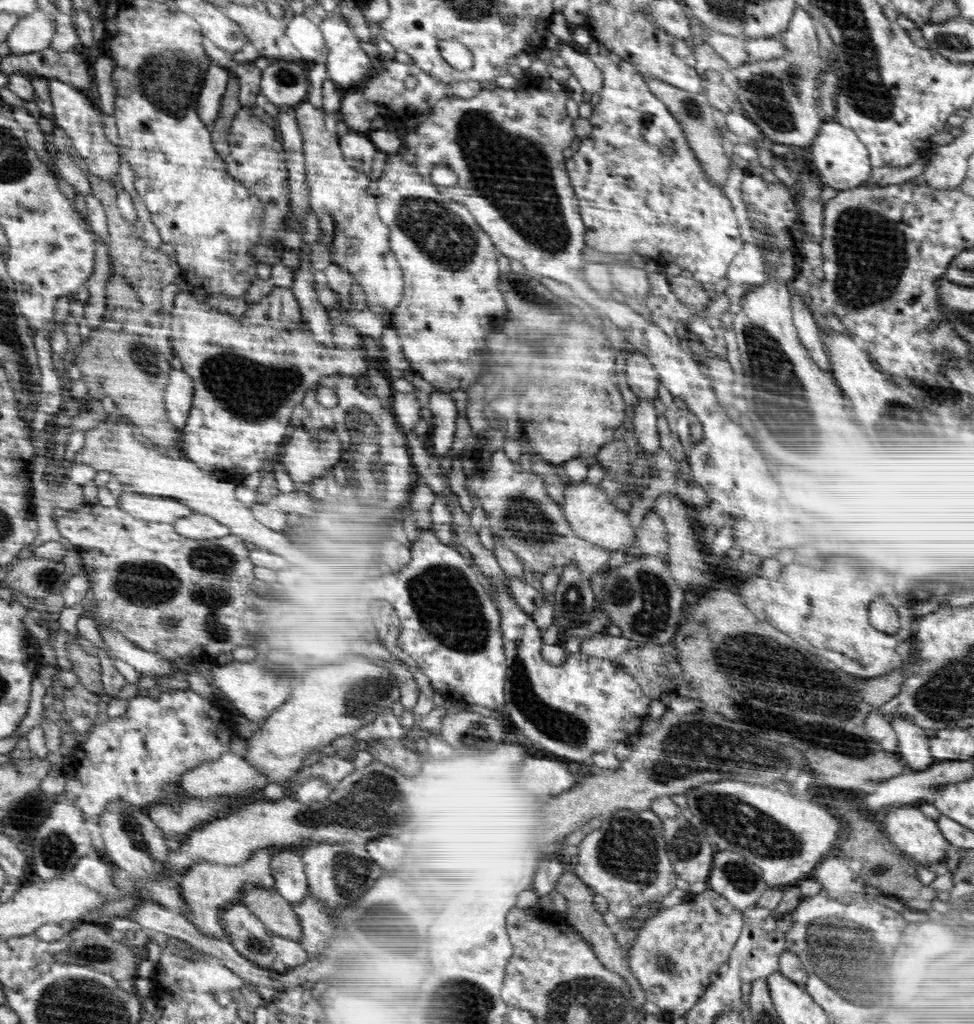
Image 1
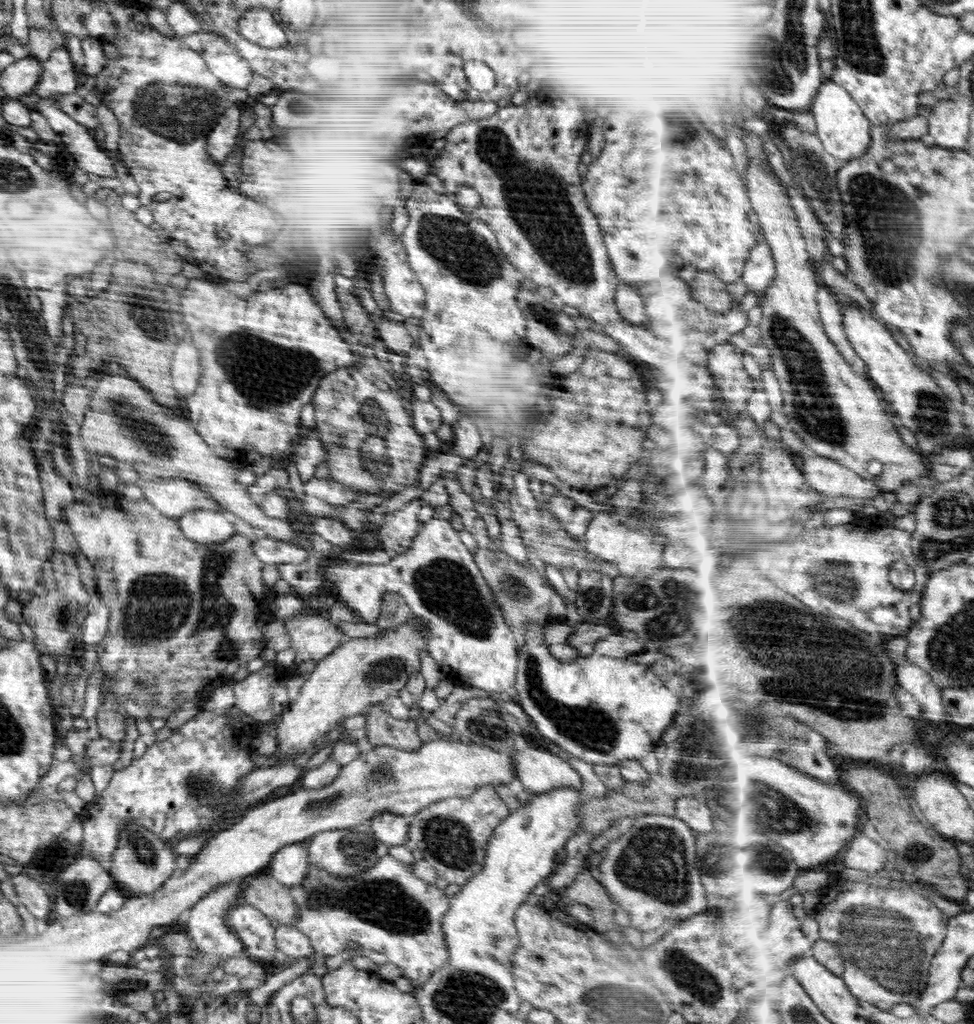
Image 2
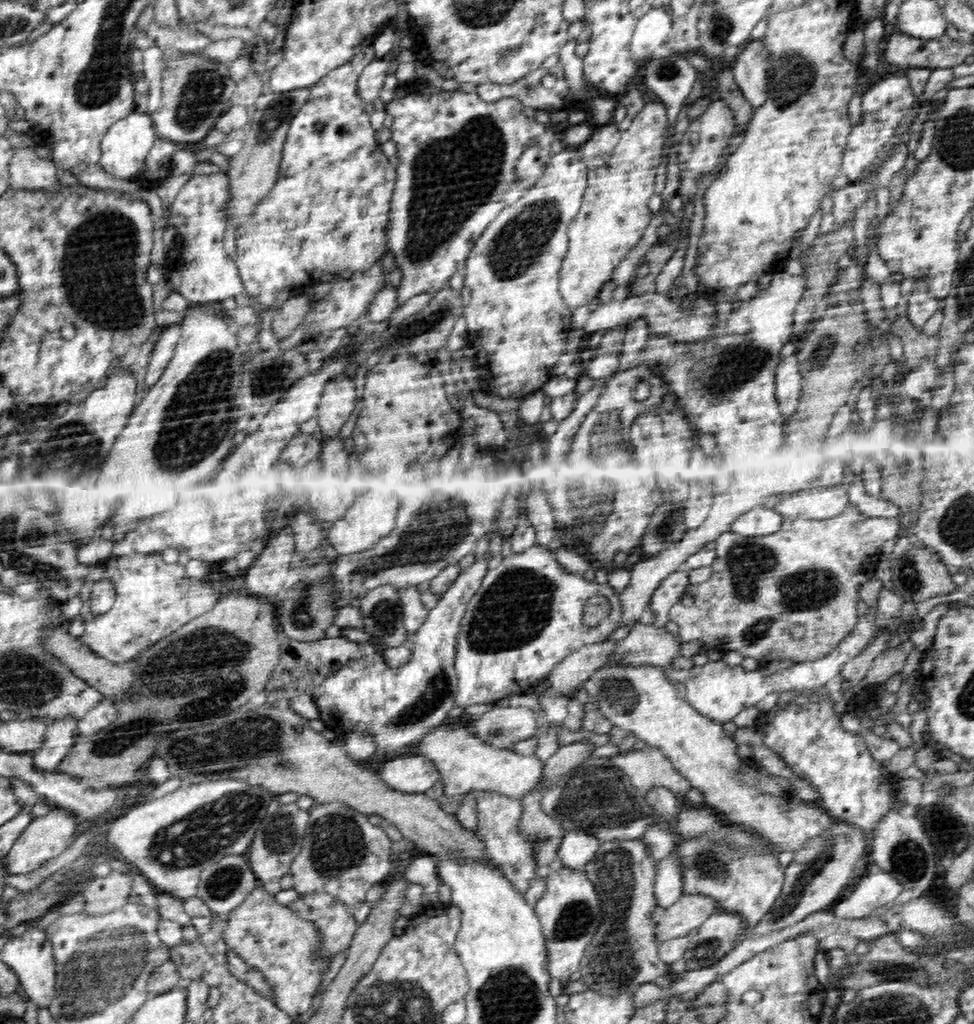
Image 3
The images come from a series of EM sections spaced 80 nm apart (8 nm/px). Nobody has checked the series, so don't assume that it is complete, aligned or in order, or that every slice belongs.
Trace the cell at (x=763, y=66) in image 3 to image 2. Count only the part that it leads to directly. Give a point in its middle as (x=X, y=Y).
(x=221, y=143)

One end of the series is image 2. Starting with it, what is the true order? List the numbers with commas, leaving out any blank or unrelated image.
2, 1, 3

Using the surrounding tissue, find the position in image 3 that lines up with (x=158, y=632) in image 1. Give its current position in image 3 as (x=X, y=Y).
(x=806, y=640)

